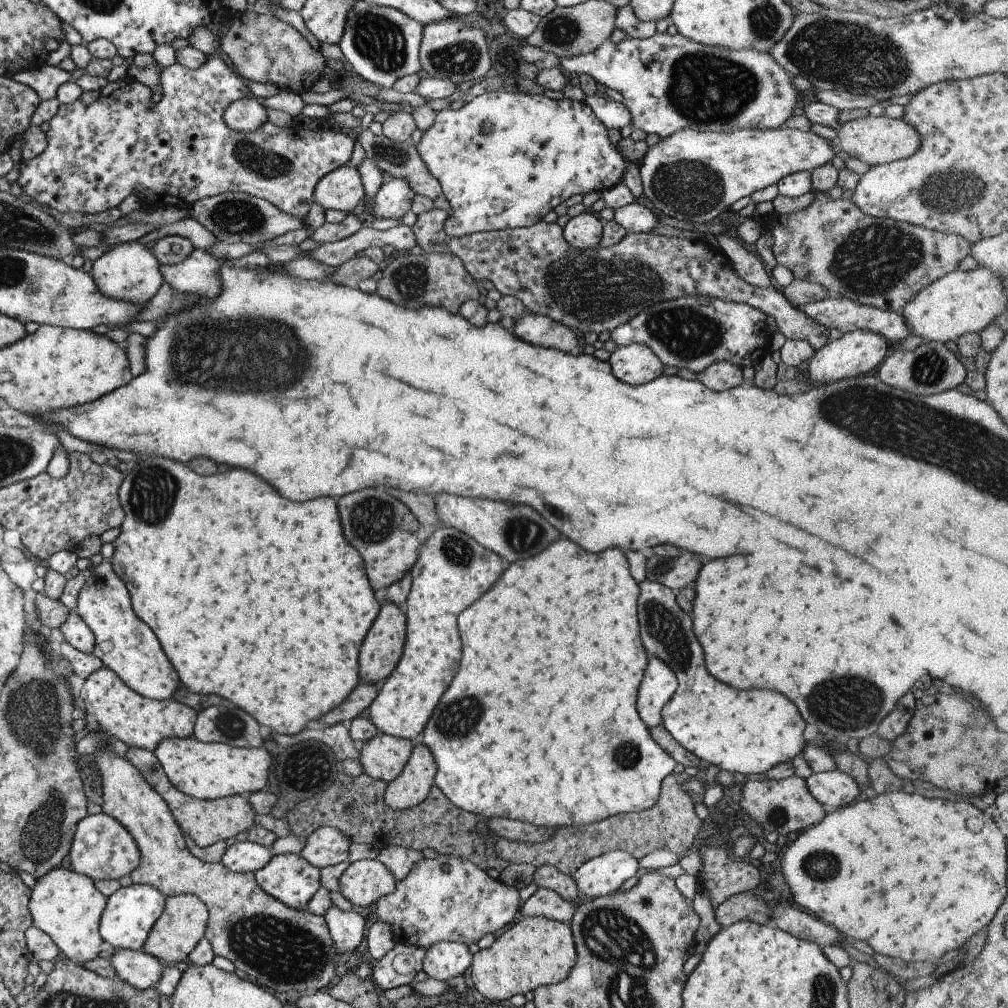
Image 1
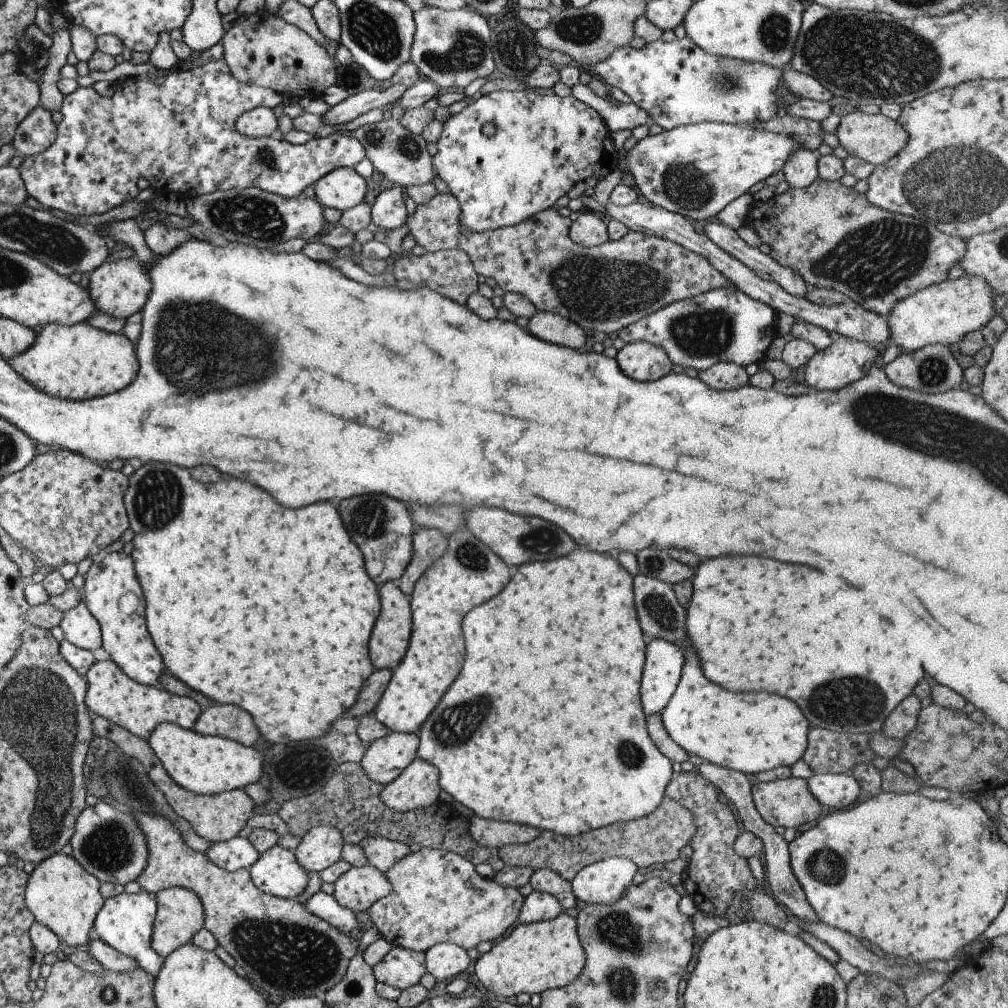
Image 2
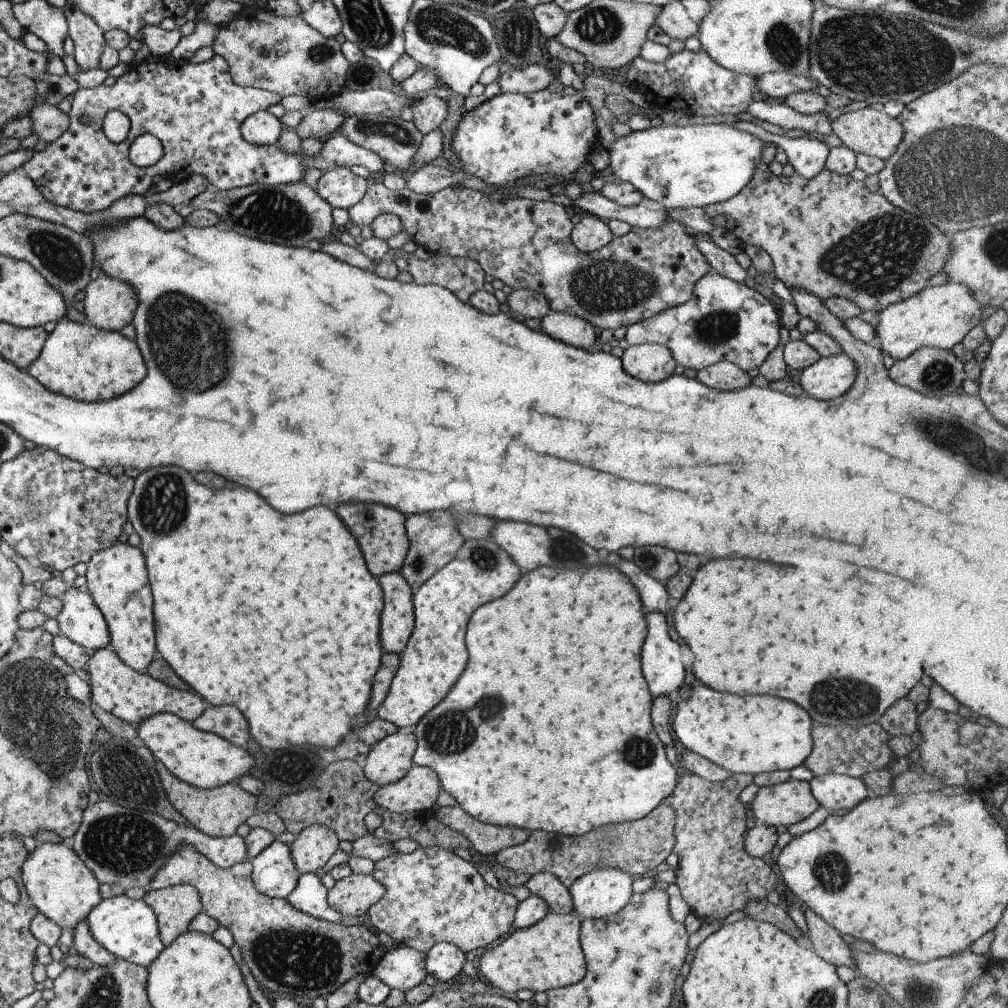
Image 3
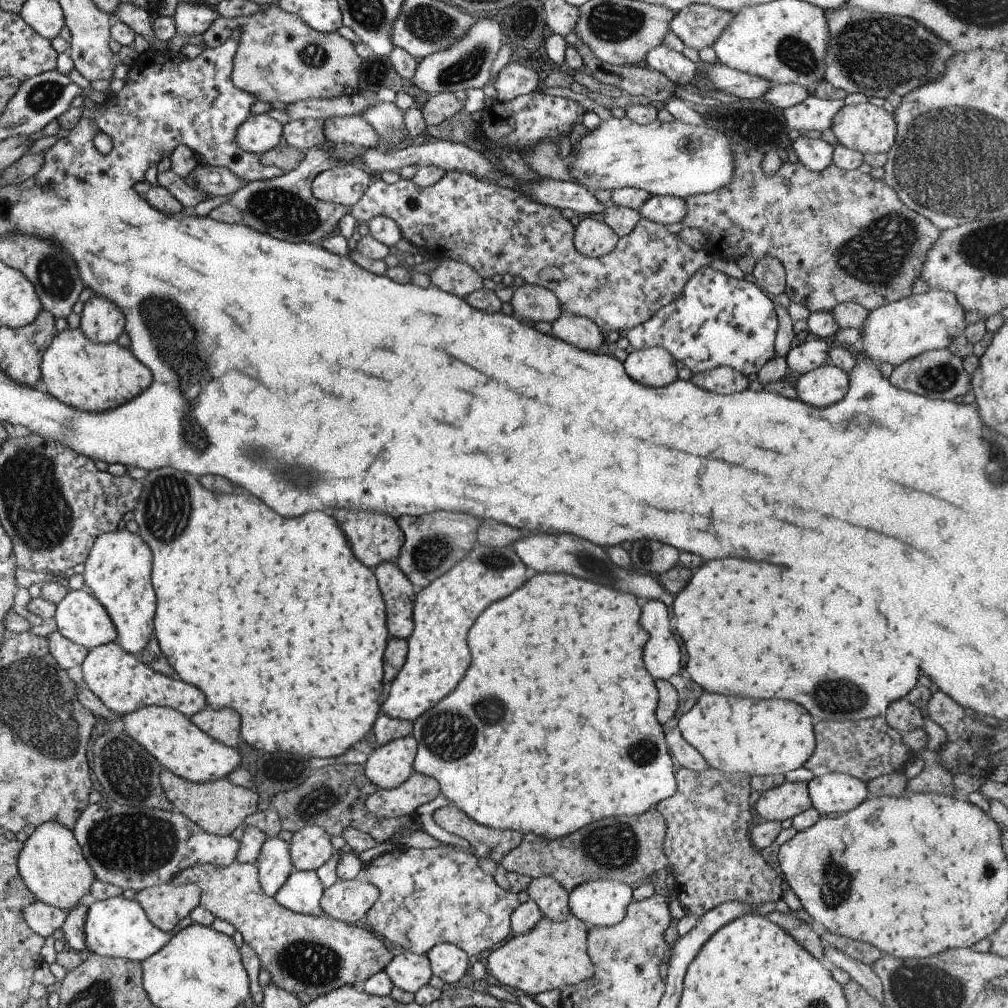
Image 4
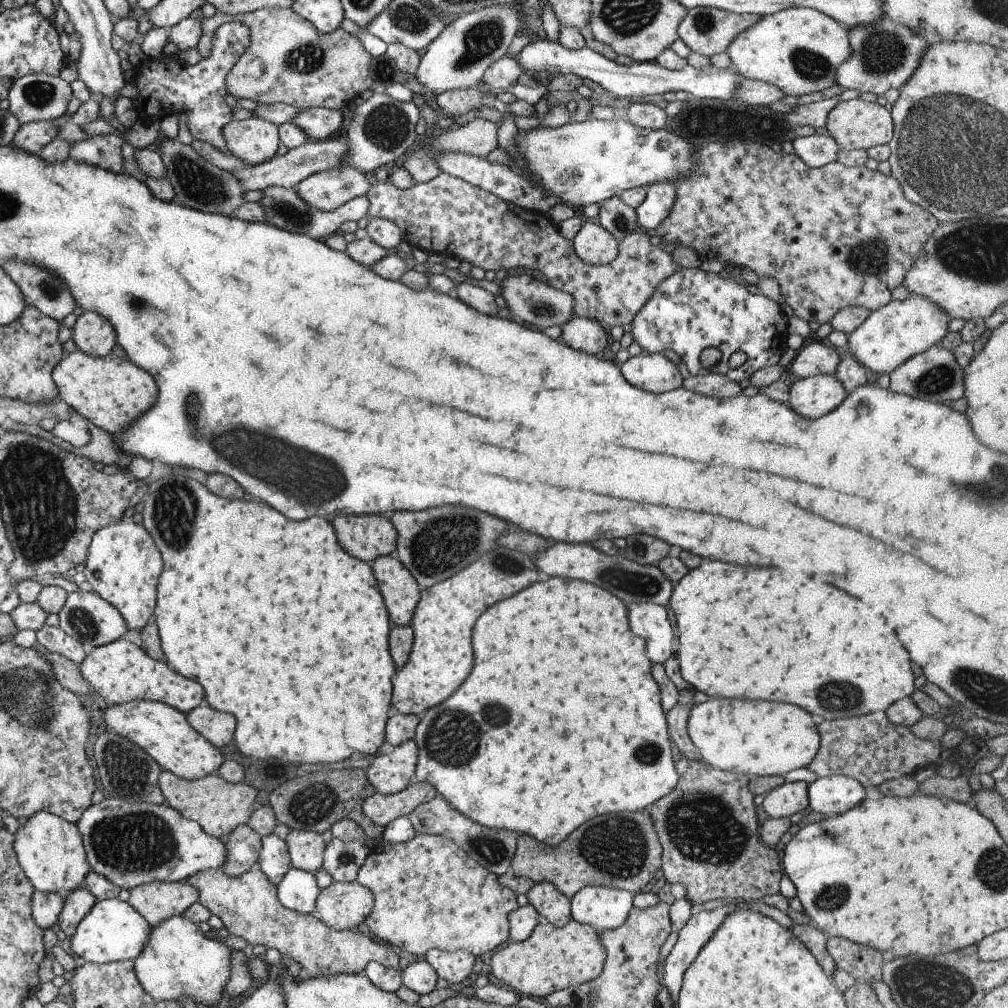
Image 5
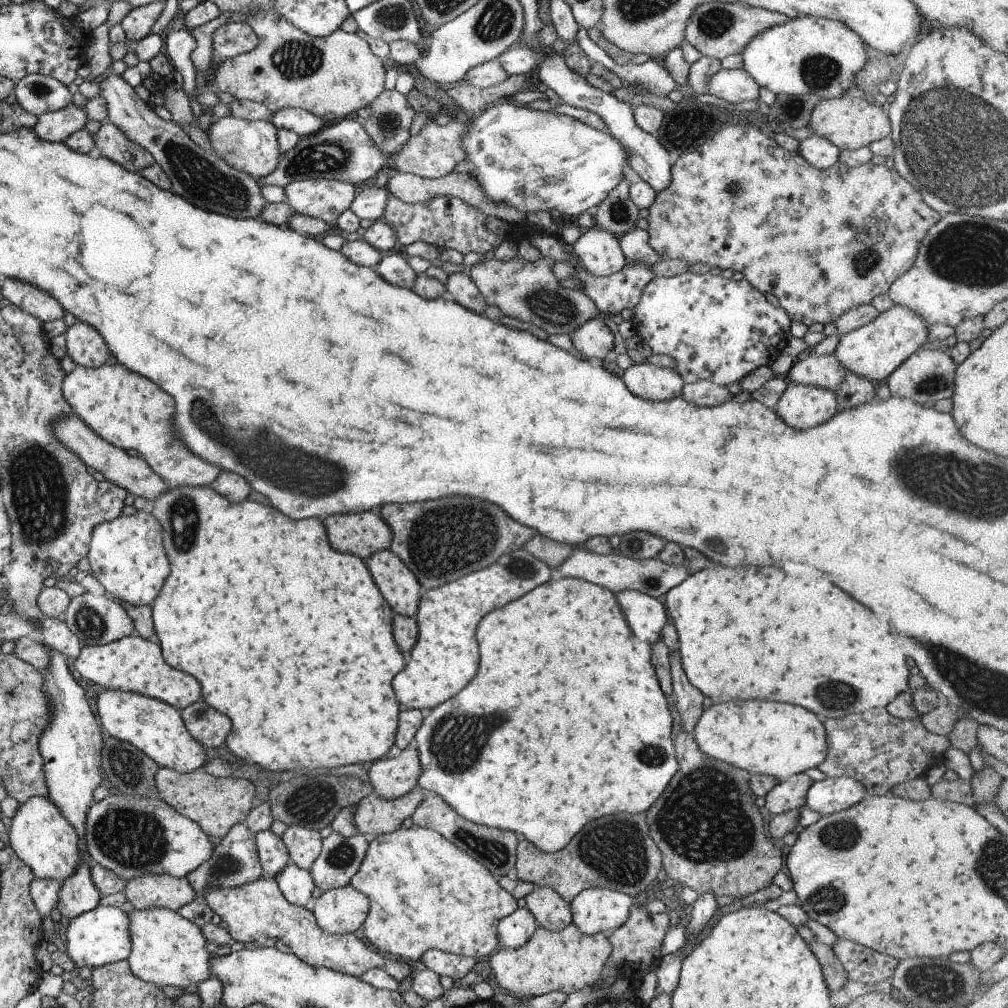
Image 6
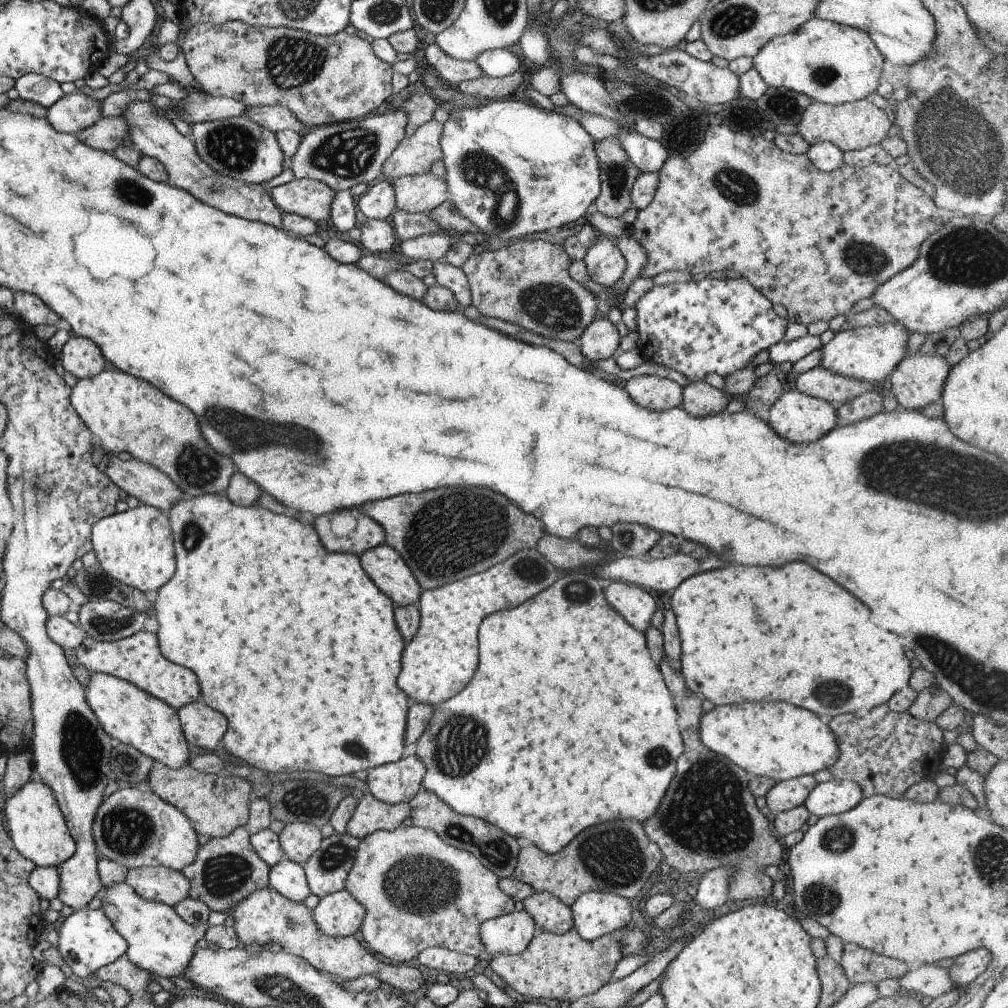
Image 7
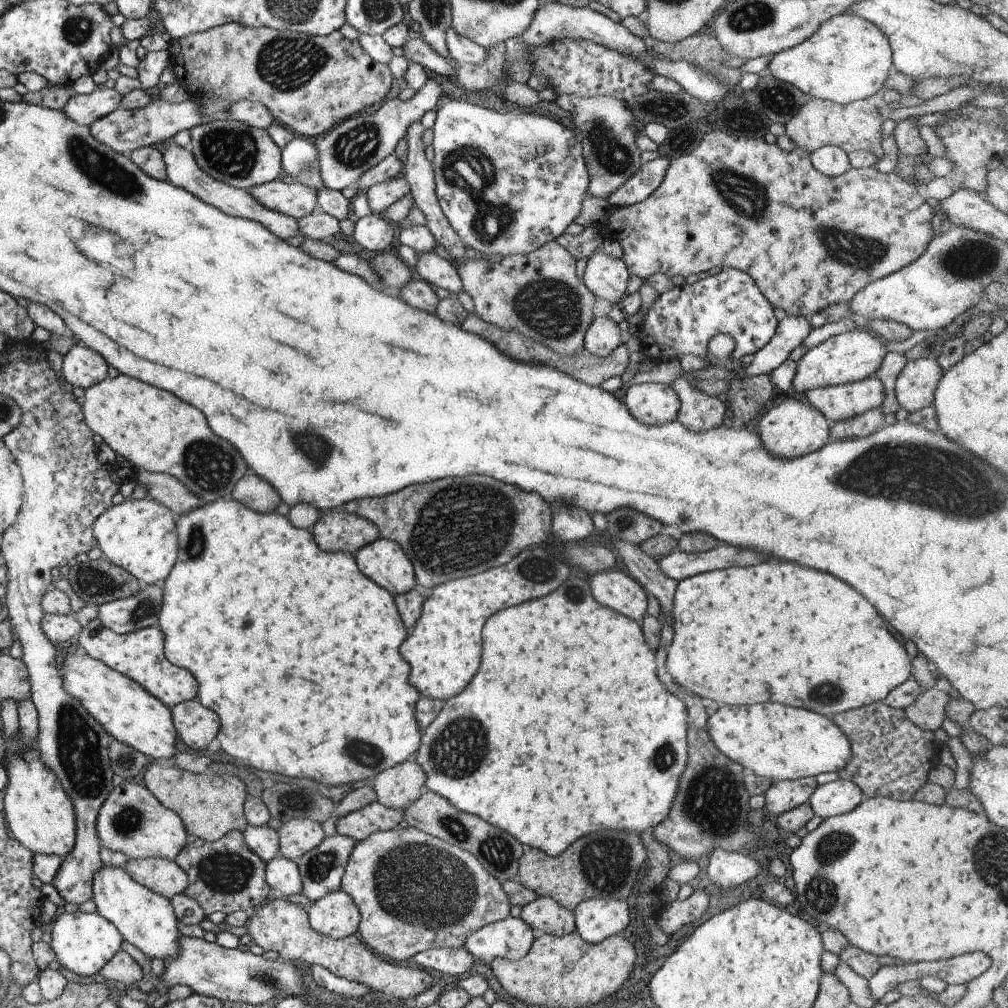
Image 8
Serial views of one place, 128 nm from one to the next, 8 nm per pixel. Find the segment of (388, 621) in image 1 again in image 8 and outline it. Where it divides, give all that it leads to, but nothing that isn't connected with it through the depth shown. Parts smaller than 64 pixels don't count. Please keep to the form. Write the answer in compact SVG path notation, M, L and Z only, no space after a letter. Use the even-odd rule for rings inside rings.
M377 537L355 552L361 574L394 597L413 589L416 584L411 561L397 542Z

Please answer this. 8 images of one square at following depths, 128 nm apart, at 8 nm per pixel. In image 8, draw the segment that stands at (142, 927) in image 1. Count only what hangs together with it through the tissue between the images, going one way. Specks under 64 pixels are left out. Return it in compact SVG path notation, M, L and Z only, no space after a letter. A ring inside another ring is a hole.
M62 913L51 922L50 947L60 966L73 972L74 976L91 976L120 949L122 936L119 931L99 913Z

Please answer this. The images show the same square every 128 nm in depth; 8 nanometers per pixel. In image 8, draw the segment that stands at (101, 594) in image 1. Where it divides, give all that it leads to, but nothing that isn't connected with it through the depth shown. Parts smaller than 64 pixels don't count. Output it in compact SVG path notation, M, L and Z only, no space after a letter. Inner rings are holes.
M129 496L120 504L112 504L105 509L93 521L92 533L101 558L128 572L141 585L150 585L164 580L175 564L178 551L177 517L172 510L149 496L138 500Z

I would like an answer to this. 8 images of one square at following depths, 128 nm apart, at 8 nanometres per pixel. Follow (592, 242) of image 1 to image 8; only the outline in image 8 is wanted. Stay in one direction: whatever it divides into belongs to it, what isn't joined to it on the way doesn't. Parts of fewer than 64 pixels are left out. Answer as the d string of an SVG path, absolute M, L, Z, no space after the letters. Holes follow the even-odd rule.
M595 250L589 257L582 273L583 284L601 300L618 305L619 299L627 294L628 270L618 258Z

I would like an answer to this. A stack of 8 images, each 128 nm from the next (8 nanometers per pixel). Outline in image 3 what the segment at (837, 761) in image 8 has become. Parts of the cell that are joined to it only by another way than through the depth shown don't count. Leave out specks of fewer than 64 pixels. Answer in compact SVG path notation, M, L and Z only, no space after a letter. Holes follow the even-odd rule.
M691 680L691 696L688 700L679 700L673 716L673 740L681 746L697 753L709 762L725 769L728 773L747 773L756 775L771 771L788 771L799 766L812 749L810 730L813 721L803 708L793 702L771 698L771 696L735 696L721 694L703 684Z

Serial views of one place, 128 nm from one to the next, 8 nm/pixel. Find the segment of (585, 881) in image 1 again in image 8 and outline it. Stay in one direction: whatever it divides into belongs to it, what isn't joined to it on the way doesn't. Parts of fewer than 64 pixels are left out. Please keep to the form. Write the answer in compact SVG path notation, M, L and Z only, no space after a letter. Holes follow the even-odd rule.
M585 899L575 905L572 913L575 931L586 943L601 942L629 924L629 908L624 899Z

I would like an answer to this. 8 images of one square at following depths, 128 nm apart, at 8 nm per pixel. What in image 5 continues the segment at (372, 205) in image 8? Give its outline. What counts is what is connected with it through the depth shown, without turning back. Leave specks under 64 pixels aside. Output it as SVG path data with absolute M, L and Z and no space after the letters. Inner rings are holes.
M267 187L263 189L263 199L256 202L265 208L265 223L272 224L277 228L286 230L290 233L302 234L313 240L324 240L330 234L337 233L340 230L342 222L357 221L359 218L367 217L369 201L365 195L348 200L343 206L323 212L315 207L307 206L303 202L295 189L284 189L279 187Z

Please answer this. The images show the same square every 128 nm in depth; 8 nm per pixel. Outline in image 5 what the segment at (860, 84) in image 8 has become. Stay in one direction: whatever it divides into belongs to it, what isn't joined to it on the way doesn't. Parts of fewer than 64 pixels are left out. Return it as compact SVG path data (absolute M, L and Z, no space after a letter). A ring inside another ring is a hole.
M789 7L778 13L763 15L728 44L726 53L739 76L769 83L782 91L783 95L797 98L809 93L820 93L821 90L835 85L837 67L850 57L851 47L847 28L836 20L809 7Z

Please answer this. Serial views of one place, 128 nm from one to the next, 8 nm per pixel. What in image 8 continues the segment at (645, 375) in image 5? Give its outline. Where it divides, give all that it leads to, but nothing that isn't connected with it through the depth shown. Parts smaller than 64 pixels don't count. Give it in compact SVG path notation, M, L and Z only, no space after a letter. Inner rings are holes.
M642 383L624 387L623 404L641 424L665 424L677 418L680 404L675 391L665 383Z

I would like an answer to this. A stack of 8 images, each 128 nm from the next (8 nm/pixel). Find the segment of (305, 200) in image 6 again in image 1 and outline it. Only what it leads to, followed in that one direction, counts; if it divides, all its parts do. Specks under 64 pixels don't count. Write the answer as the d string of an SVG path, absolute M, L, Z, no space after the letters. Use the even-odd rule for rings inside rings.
M345 164L319 179L311 200L321 208L349 213L364 197L363 185L357 169Z

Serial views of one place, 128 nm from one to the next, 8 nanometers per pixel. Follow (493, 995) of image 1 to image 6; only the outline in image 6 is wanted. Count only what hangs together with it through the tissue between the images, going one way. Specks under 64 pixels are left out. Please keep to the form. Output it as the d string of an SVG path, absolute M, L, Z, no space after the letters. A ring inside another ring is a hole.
M573 924L563 927L563 930L548 931L543 927L537 926L535 932L529 940L520 947L511 949L509 947L497 950L489 959L489 966L492 971L492 977L496 984L503 988L510 996L529 999L550 992L561 991L568 995L571 992L581 990L583 986L595 985L608 959L611 946L607 934L597 933L594 935L584 935Z

